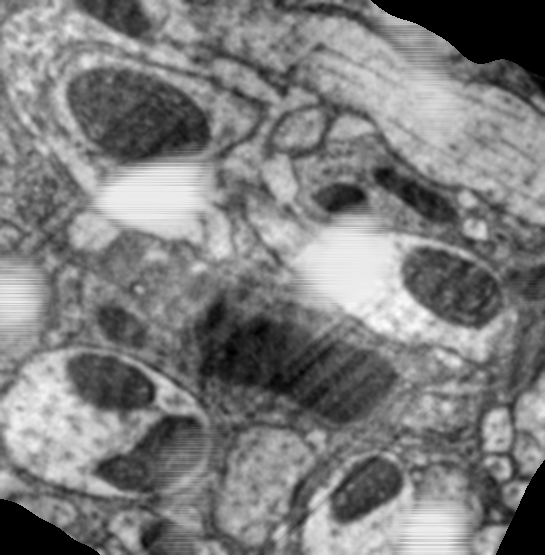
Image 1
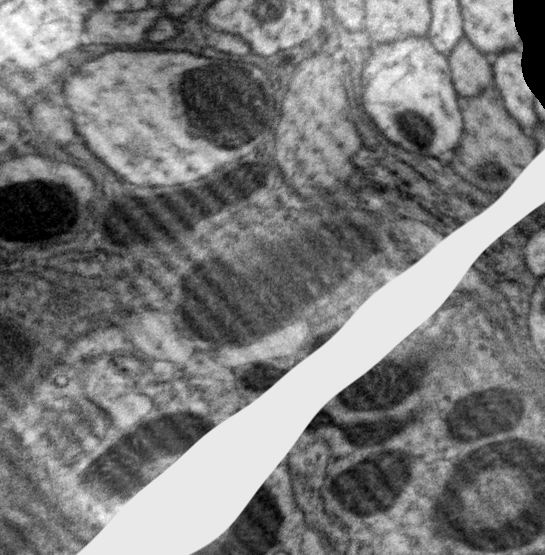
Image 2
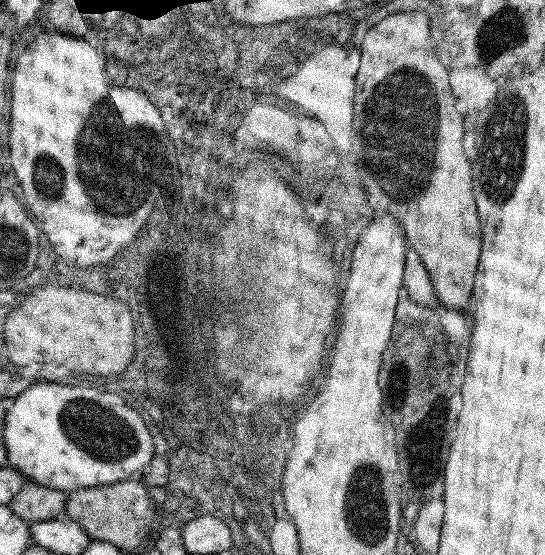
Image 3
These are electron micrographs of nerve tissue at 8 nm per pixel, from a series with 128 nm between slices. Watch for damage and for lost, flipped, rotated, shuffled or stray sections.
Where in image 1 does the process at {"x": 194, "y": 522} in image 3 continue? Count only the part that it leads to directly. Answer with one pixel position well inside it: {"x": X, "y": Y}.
{"x": 497, "y": 434}

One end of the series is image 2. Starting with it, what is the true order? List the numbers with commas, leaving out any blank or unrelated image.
2, 1, 3

